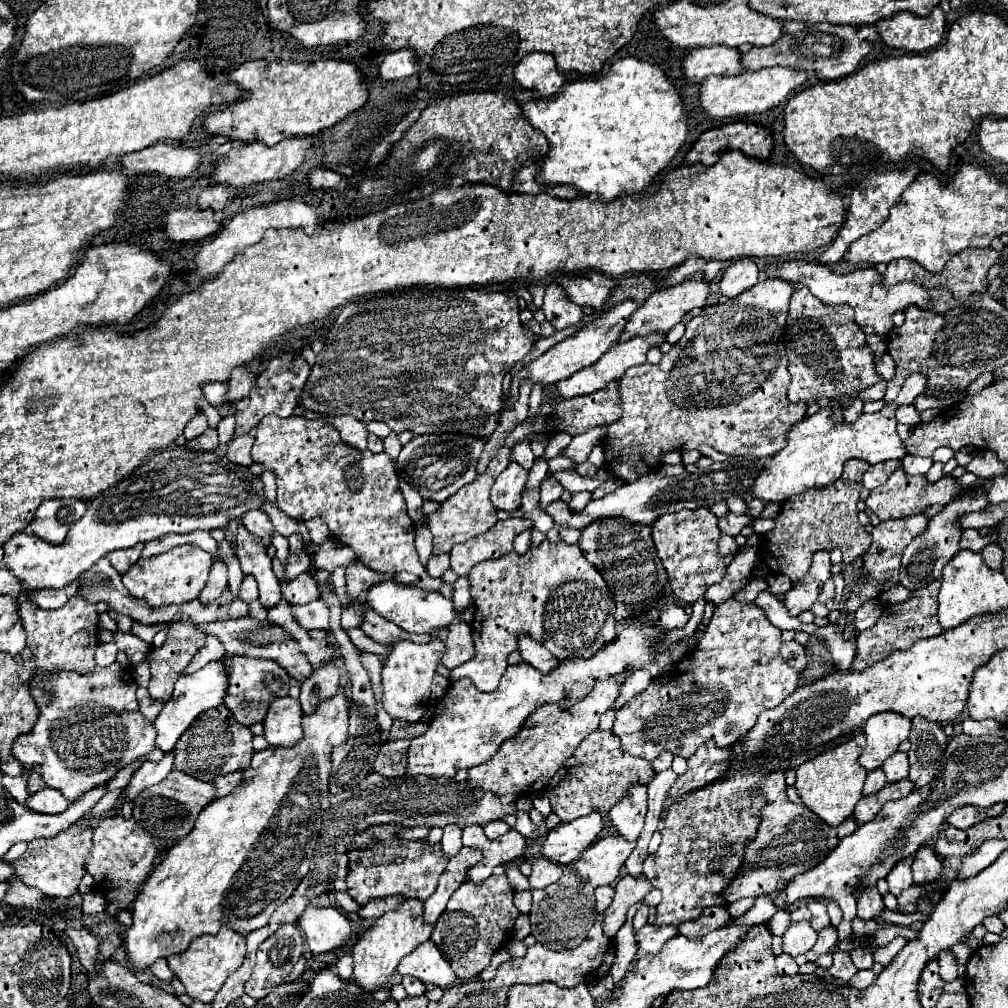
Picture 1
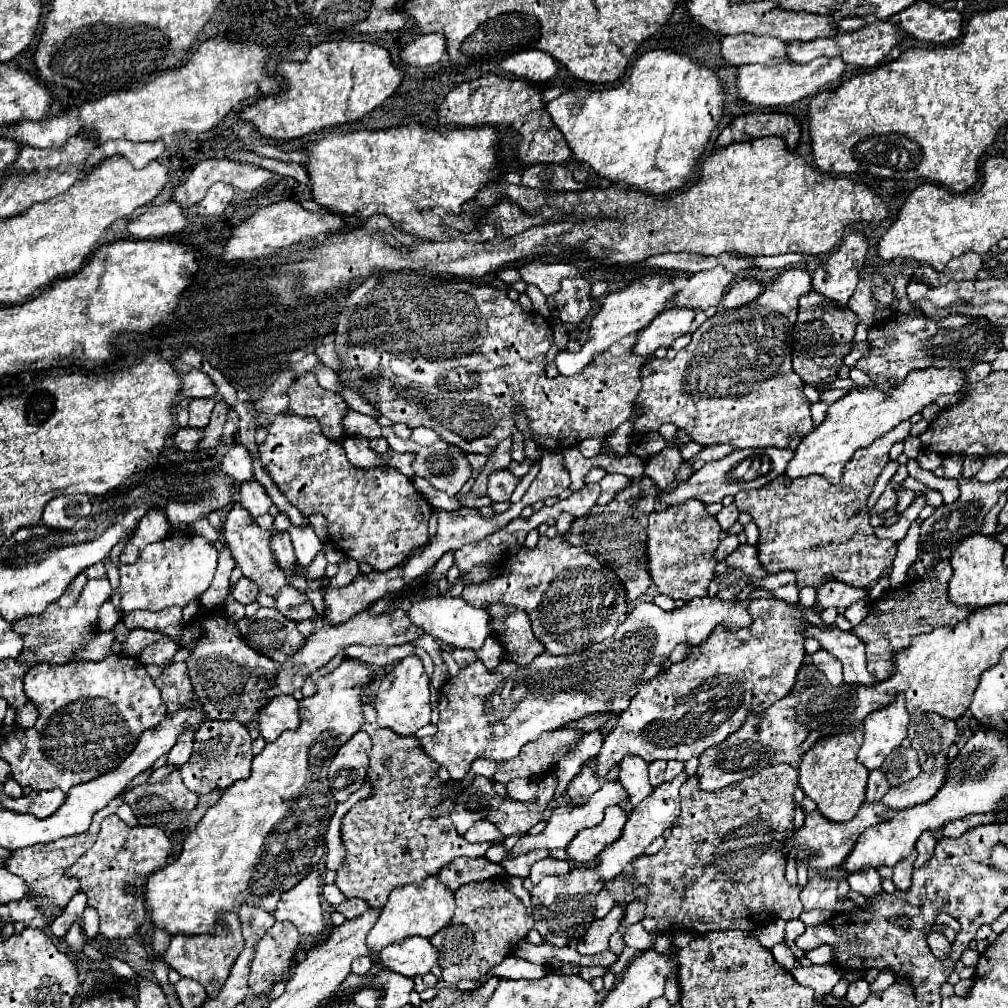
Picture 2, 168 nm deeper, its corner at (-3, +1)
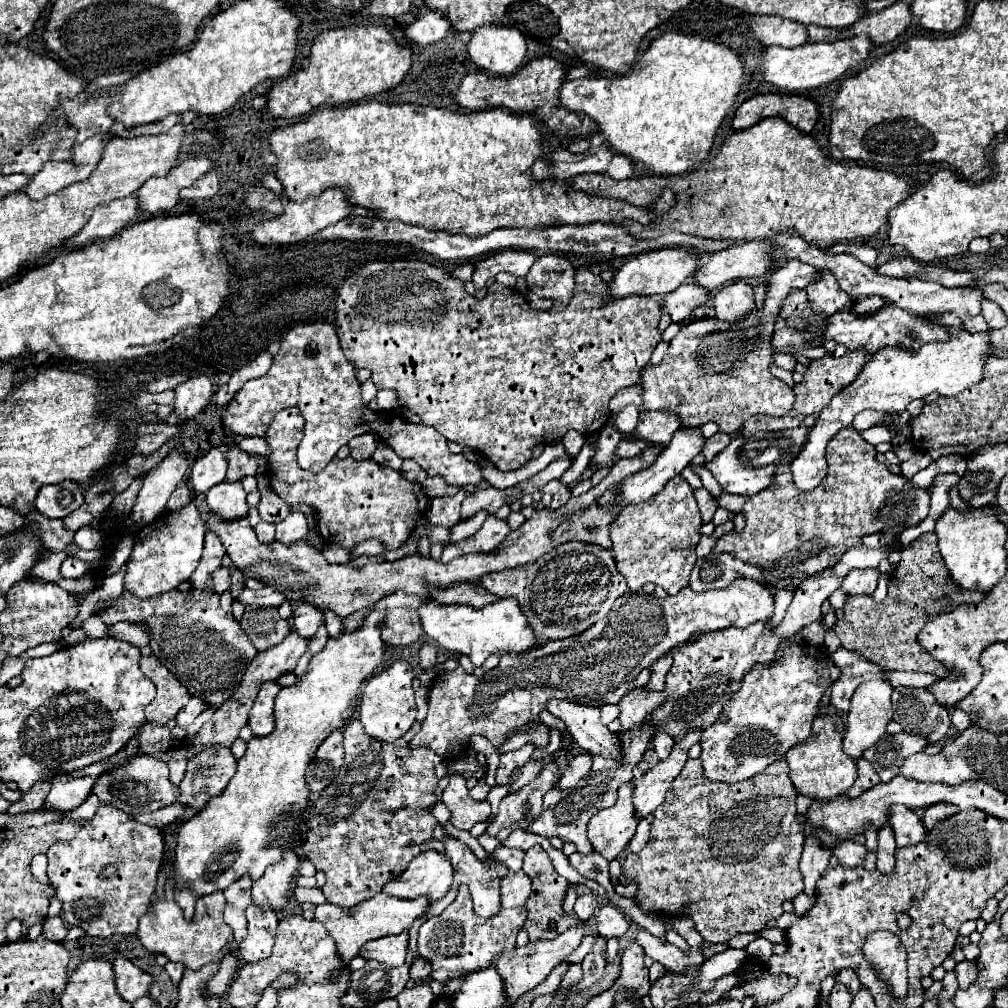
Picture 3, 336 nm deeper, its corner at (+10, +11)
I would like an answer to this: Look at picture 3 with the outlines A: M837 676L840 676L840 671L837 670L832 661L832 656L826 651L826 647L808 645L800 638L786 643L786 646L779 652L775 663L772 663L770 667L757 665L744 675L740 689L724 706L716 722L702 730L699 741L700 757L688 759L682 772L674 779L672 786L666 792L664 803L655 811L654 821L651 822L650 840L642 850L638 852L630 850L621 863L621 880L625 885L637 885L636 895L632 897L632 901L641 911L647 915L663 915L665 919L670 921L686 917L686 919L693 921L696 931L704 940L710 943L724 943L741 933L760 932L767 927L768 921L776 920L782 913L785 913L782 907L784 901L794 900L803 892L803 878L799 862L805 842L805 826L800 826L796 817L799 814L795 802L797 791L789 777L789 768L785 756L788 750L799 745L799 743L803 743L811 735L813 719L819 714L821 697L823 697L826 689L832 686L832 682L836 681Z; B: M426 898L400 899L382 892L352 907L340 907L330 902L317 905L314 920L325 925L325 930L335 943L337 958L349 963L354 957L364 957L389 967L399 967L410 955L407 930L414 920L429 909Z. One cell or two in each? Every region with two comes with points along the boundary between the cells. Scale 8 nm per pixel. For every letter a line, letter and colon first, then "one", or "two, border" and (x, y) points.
A: two, border (699, 757), (702, 770), (709, 778), (732, 782), (759, 772), (777, 758), (784, 758)
B: two, border (406, 932), (386, 934), (369, 940), (359, 950), (359, 955)

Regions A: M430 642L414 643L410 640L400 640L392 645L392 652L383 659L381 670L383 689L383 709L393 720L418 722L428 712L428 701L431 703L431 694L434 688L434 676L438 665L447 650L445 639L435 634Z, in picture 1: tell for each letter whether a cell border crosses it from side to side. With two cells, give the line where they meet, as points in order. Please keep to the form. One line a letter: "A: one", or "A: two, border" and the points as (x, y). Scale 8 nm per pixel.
A: one

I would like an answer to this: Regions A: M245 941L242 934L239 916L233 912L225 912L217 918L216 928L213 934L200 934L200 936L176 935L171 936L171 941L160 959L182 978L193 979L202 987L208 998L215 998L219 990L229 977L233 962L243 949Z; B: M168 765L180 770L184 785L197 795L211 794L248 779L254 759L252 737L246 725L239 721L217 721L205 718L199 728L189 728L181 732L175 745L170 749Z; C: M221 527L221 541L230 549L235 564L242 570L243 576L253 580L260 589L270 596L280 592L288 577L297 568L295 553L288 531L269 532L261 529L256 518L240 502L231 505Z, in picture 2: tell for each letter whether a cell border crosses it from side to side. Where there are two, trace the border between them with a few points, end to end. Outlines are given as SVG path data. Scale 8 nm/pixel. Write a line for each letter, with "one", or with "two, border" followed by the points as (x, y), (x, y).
A: one
B: two, border (197, 728), (194, 733), (190, 756), (179, 769)
C: two, border (272, 532), (269, 545), (277, 565), (287, 577)

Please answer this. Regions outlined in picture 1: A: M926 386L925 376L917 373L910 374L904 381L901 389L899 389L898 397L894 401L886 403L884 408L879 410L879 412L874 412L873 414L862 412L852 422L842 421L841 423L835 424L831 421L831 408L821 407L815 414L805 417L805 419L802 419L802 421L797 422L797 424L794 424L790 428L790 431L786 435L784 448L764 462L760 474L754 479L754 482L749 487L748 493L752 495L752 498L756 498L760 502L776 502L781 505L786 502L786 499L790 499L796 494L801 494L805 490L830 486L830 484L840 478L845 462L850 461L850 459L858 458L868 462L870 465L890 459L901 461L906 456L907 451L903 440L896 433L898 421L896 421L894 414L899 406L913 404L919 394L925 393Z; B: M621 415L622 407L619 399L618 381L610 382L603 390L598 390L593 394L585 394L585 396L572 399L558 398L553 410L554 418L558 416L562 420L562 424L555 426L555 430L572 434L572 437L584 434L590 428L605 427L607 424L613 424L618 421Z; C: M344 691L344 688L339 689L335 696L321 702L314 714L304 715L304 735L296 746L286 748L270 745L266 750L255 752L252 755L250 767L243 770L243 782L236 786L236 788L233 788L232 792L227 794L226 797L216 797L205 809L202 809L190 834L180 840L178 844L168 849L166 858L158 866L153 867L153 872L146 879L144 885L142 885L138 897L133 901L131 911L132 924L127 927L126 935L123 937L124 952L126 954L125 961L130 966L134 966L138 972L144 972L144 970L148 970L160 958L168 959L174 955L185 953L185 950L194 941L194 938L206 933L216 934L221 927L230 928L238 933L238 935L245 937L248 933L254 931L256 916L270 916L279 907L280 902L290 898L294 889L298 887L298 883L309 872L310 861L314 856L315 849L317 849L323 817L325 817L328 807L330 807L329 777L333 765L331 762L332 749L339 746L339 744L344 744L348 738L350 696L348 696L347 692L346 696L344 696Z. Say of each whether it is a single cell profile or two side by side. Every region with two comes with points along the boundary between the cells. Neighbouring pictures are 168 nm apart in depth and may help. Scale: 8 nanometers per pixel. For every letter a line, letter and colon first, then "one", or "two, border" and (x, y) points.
A: one
B: one
C: one

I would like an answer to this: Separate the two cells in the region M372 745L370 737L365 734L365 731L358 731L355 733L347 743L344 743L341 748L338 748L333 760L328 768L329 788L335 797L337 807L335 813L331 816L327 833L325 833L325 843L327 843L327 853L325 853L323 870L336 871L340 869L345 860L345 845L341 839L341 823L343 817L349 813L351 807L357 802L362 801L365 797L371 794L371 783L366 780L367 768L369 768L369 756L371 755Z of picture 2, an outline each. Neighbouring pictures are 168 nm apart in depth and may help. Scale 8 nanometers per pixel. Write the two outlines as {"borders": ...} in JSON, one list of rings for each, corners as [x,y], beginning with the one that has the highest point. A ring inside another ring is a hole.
{"borders":[[[[362,730],[338,748],[328,768],[329,788],[338,803],[345,802],[366,781],[371,750],[370,737]]],[[[364,781],[360,789],[352,793],[345,802],[337,803],[335,813],[331,816],[327,833],[325,833],[325,843],[327,843],[327,853],[325,853],[323,870],[336,871],[340,869],[345,860],[345,845],[341,839],[341,823],[343,817],[349,813],[351,807],[357,802],[362,801],[371,794],[371,783]]]]}

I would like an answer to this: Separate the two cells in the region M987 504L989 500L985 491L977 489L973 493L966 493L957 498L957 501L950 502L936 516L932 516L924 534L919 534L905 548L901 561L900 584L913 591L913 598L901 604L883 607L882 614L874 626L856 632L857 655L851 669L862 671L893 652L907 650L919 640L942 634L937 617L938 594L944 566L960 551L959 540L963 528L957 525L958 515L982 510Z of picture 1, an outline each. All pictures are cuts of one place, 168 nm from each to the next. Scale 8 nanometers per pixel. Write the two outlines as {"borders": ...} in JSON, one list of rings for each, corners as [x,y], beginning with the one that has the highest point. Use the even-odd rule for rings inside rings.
{"borders":[[[[977,489],[973,493],[966,493],[963,497],[957,498],[957,501],[950,502],[936,516],[932,516],[924,534],[914,538],[902,554],[900,584],[908,590],[915,591],[925,584],[941,579],[946,563],[960,551],[959,540],[963,528],[957,525],[958,515],[982,510],[987,504],[989,504],[987,494]]],[[[941,579],[934,580],[913,591],[913,598],[910,601],[883,607],[882,614],[879,615],[878,622],[875,622],[874,626],[856,632],[857,655],[851,669],[862,671],[893,652],[907,650],[919,640],[942,634],[937,617],[940,587]]]]}

